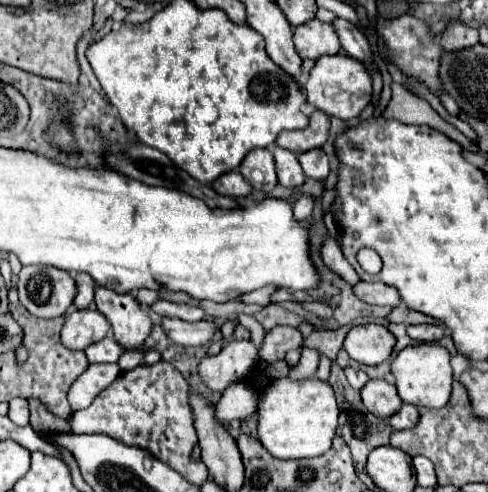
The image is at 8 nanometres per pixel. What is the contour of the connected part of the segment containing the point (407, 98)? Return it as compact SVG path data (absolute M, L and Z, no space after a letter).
M392 83L392 99L388 107L382 111L382 119L396 119L402 123L424 123L432 129L438 129L446 133L450 139L460 143L464 149L468 149L468 139L450 123L446 123L430 105L428 101L412 95L406 91L400 83Z

